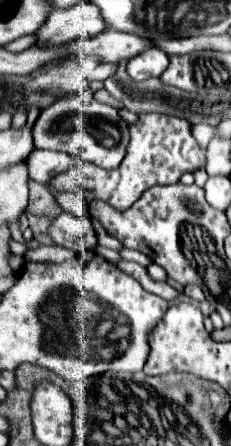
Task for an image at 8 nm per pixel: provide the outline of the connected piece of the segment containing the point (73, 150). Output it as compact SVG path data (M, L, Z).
M90 93L64 97L44 109L32 127L32 135L36 149L62 151L68 153L72 159L84 159L102 169L118 167L126 155L126 145L130 141L128 123L120 119L114 107L94 101Z

